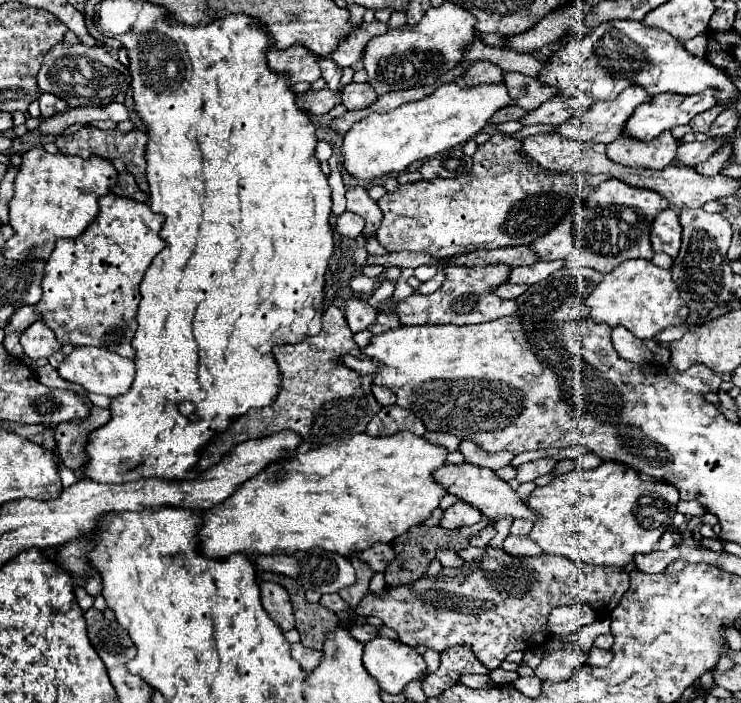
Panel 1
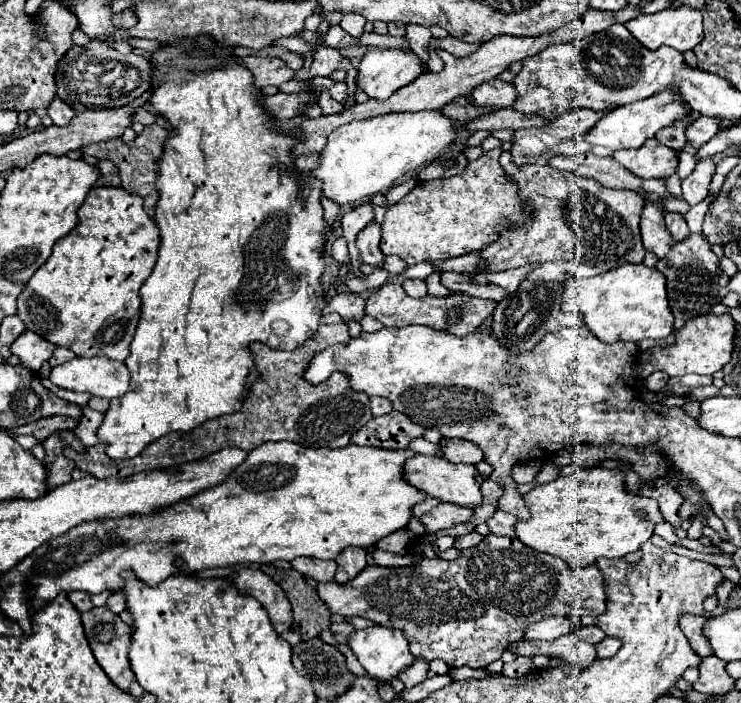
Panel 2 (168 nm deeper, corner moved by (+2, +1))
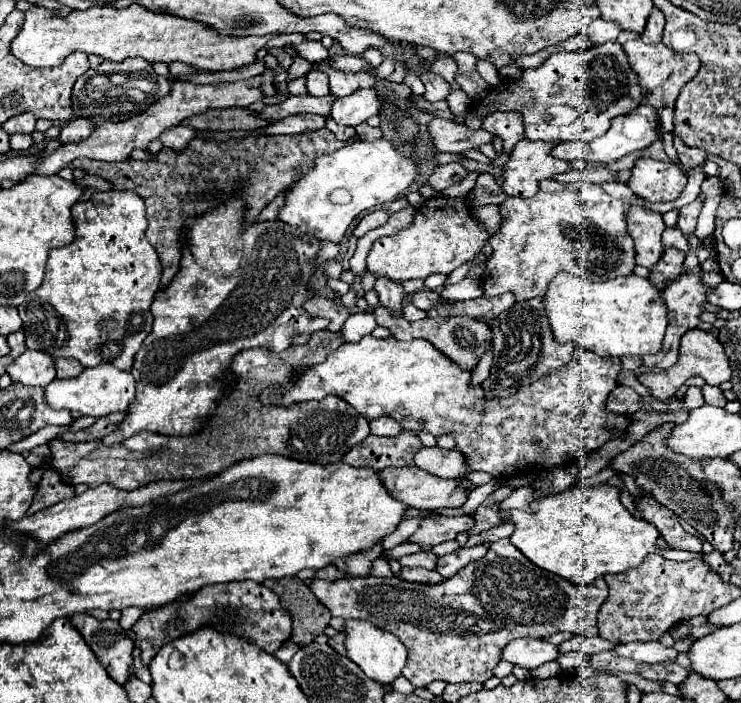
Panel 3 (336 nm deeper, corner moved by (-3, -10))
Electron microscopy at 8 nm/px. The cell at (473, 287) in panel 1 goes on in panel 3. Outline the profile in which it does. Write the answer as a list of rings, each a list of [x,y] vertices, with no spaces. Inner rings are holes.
[[[379,305],[377,309],[373,309],[375,321],[377,325],[385,327],[391,331],[393,337],[397,339],[427,339],[431,341],[441,353],[445,353],[449,359],[453,359],[455,363],[459,363],[465,369],[473,369],[477,365],[477,359],[491,347],[491,329],[487,327],[487,323],[471,319],[471,317],[425,317],[421,321],[407,321],[403,315],[395,315],[391,309]]]

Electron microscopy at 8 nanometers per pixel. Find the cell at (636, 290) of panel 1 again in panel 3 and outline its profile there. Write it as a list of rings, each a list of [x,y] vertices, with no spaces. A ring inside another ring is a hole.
[[[559,273],[545,299],[551,331],[559,343],[573,341],[577,347],[595,351],[601,357],[647,355],[663,349],[667,327],[667,307],[663,293],[649,279],[629,275],[603,283],[591,283],[567,273]]]

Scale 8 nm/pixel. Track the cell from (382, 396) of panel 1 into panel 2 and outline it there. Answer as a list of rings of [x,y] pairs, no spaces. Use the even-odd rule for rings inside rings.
[[[370,398],[370,410],[372,410],[372,416],[382,416],[392,412],[392,404],[386,398]]]

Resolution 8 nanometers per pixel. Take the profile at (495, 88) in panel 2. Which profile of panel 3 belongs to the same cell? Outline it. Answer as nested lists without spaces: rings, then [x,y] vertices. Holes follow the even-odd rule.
[[[495,111],[483,119],[483,129],[497,135],[503,141],[503,151],[511,153],[513,145],[521,141],[523,135],[523,119],[517,111]]]

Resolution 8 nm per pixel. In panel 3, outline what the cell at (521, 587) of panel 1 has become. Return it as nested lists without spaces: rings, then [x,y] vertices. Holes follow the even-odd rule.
[[[499,539],[491,543],[487,555],[479,561],[469,563],[459,573],[441,583],[411,583],[397,577],[379,579],[337,579],[323,581],[313,579],[311,591],[315,597],[331,611],[333,617],[341,619],[361,619],[379,629],[385,629],[401,639],[401,643],[409,651],[407,667],[403,677],[407,677],[415,687],[427,687],[431,681],[441,679],[447,683],[463,683],[463,681],[479,681],[485,683],[493,677],[495,665],[501,661],[501,651],[507,643],[519,637],[549,637],[559,631],[569,631],[575,635],[593,637],[597,635],[597,613],[607,599],[607,583],[605,579],[595,579],[591,585],[575,585],[565,581],[563,577],[549,573],[529,559],[509,541]]]

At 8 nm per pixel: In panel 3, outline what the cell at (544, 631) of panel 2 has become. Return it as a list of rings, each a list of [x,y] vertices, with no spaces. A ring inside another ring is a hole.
[[[517,639],[517,641],[511,641],[503,649],[501,659],[511,661],[525,669],[535,669],[543,663],[555,661],[557,655],[559,655],[557,645],[553,645],[545,639]]]

